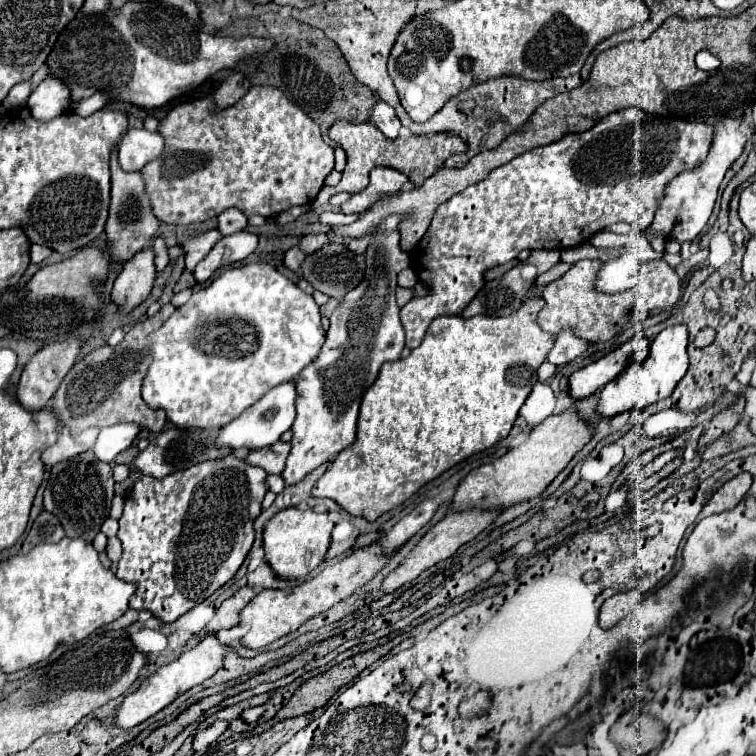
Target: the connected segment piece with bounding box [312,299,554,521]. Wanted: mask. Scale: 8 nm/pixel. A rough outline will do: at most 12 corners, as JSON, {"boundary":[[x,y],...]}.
{"boundary":[[542,299],[434,319],[314,497],[376,521],[508,437]]}

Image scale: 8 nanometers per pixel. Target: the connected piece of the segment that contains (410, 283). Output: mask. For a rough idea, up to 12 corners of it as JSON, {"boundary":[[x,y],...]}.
{"boundary":[[402,269],[398,273],[398,285],[413,289],[419,279],[416,271]]}

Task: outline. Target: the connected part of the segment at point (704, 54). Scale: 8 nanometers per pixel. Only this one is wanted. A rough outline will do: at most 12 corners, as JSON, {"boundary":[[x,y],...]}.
{"boundary":[[700,51],[696,63],[704,71],[718,69],[720,59],[710,51]]}

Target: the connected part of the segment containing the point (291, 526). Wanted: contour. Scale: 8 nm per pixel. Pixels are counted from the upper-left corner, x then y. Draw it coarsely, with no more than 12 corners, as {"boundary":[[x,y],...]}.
{"boundary":[[282,509],[264,527],[266,561],[302,579],[326,557],[334,523]]}

